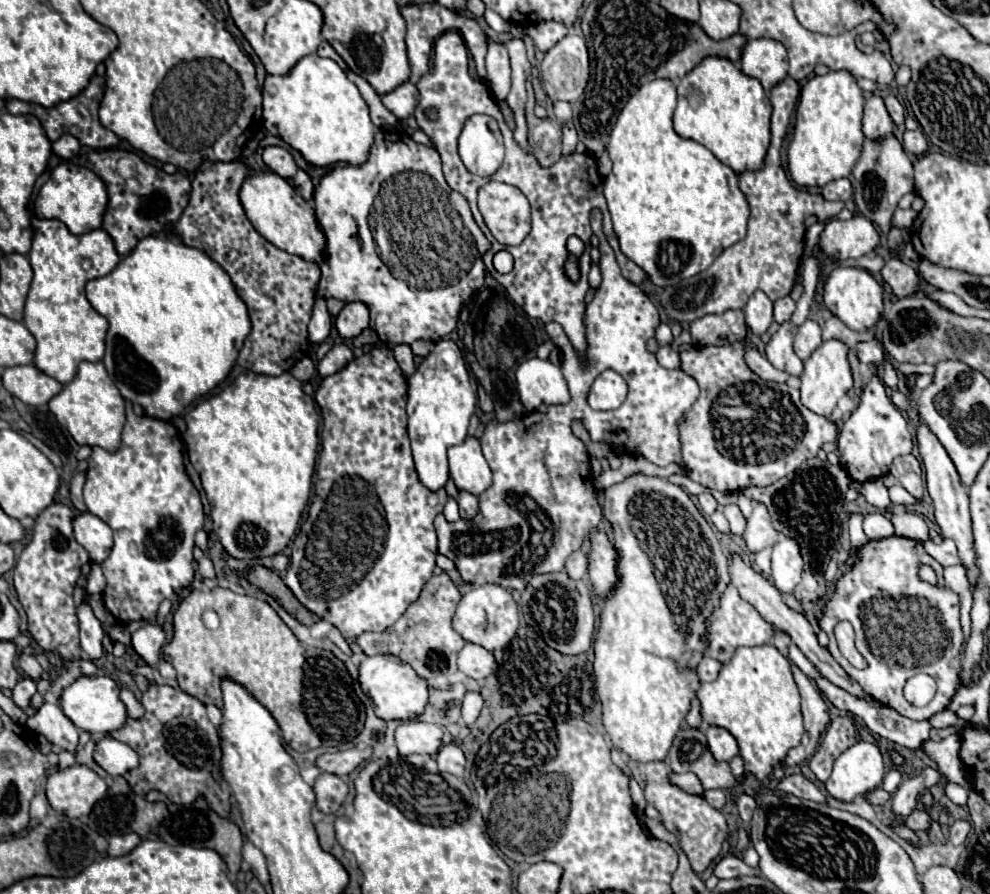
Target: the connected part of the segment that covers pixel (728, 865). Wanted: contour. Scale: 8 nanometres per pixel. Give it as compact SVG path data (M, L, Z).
M727 854L723 856L715 868L713 868L713 874L717 878L739 878L739 876L755 876L755 874L761 874L757 868L751 868L747 866L743 860L739 860L737 856L733 854Z

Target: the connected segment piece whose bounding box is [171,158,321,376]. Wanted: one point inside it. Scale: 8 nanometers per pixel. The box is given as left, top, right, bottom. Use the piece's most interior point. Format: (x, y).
(279, 289)

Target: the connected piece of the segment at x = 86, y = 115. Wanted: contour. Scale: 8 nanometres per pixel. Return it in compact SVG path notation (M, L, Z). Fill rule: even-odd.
M99 76L99 82L95 82L95 86L87 86L81 94L77 94L75 98L67 100L67 102L59 102L57 106L53 108L43 108L39 104L31 104L31 102L21 102L21 100L7 100L7 110L11 114L33 114L41 120L45 132L47 132L47 138L51 142L55 142L61 134L73 134L79 138L81 144L89 146L89 148L113 148L119 144L119 138L107 130L105 126L101 126L99 122L99 116L97 116L97 110L99 110L99 104L103 100L103 94L105 94L105 78Z

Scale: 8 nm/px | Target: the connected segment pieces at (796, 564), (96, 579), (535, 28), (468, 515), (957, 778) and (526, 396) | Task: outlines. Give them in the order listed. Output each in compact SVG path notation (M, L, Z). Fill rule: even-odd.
M785 536L773 546L771 564L773 564L771 576L777 590L793 592L793 588L801 582L801 572L803 572L803 558L795 538Z
M91 564L91 574L87 578L87 592L89 594L97 594L97 592L103 592L105 590L105 576L101 572L101 566L99 564Z
M537 22L533 26L529 26L527 34L529 38L535 42L535 46L545 54L551 46L555 46L555 42L559 42L561 38L565 38L567 34L567 26L559 24L559 22Z
M459 492L459 512L461 512L461 518L463 520L471 520L475 518L475 514L479 512L479 506L477 506L477 498L473 494L467 494L467 492Z
M947 736L945 740L939 740L939 742L927 740L923 742L921 752L927 754L937 764L937 768L949 782L955 782L965 786L967 790L973 790L965 774L963 762L959 760L959 736Z
M537 356L517 368L517 392L529 412L541 404L567 404L571 400L561 368Z

